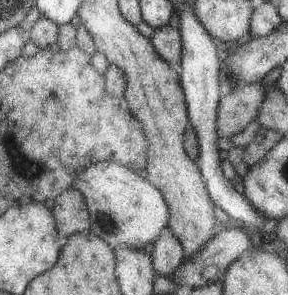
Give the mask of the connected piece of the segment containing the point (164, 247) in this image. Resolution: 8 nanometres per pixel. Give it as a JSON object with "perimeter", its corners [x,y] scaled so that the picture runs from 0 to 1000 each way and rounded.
{"perimeter":[[[573,769],[531,817],[528,905],[545,929],[587,939],[635,888],[639,854],[622,810]]]}

